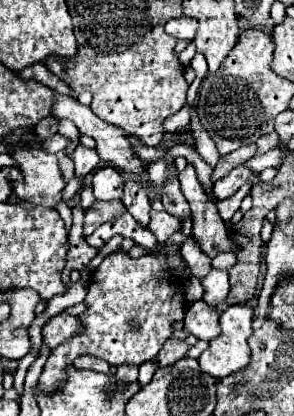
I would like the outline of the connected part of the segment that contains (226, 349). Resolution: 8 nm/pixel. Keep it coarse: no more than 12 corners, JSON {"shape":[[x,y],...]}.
{"shape":[[229,306],[221,334],[199,356],[205,374],[221,380],[251,360],[253,310]]}

